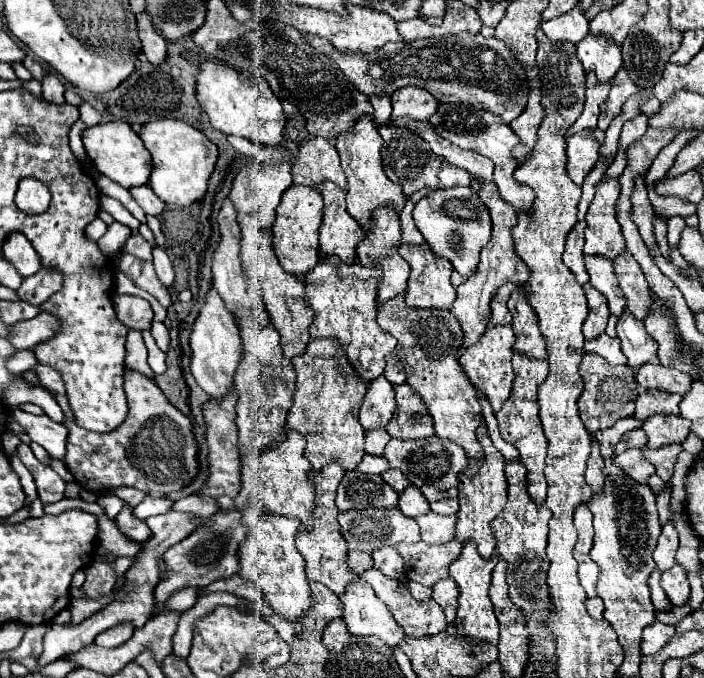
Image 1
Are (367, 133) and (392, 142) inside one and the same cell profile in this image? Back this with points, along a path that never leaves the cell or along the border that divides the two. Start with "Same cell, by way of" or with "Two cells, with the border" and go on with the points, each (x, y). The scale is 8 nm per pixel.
Two cells, with the border (378, 127), (379, 134), (381, 134), (383, 139), (381, 156), (384, 173), (389, 180), (400, 184), (400, 189), (402, 189), (403, 194), (407, 198)

